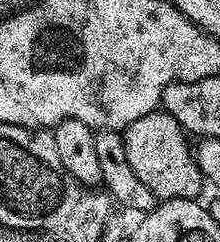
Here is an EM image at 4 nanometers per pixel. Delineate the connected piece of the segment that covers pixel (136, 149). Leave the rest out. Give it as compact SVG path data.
M155 110L136 118L124 129L122 138L124 154L128 154L128 163L132 165L132 174L152 190L152 194L163 200L193 200L199 194L204 177L194 157L194 148L188 139L188 133L182 129L165 110Z

